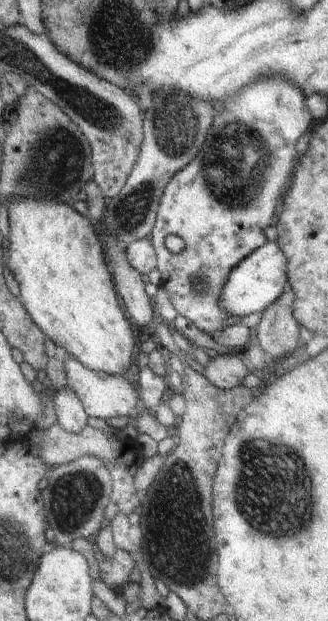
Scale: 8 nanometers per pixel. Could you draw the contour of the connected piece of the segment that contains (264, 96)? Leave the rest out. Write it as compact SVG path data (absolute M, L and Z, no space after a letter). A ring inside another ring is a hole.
M278 74L258 78L258 82L250 82L250 86L230 98L230 102L222 104L222 112L214 118L197 157L168 182L160 200L153 231L149 235L149 241L156 248L157 269L162 277L159 286L168 292L170 302L180 316L188 318L209 335L220 332L220 328L236 321L230 316L229 310L222 306L221 294L234 266L266 243L264 232L272 224L278 202L282 202L284 192L290 186L290 178L293 178L292 172L297 168L294 140L308 132L312 122L312 116L306 110L307 96L294 83L284 80L286 78ZM168 235L184 240L186 248L180 254L172 254L164 246Z

